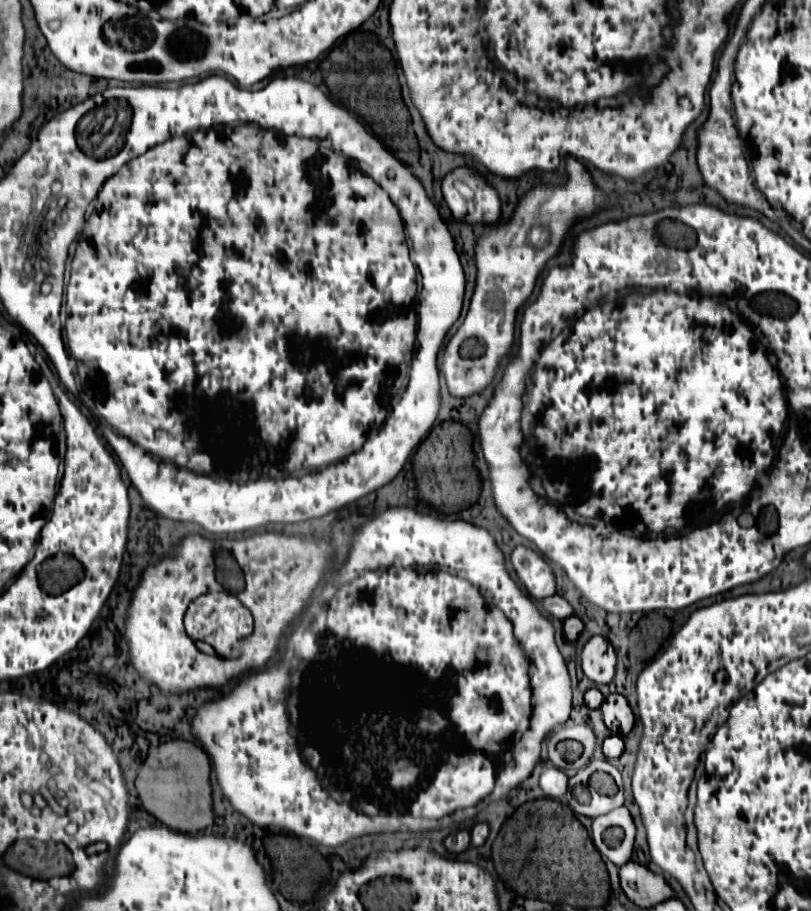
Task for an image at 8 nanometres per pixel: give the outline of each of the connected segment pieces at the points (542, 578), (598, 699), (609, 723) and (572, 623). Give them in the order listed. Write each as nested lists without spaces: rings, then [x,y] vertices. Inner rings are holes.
[[[522,545],[516,547],[510,555],[510,561],[518,579],[522,581],[532,599],[540,601],[556,593],[556,581],[550,565],[534,549]]]
[[[590,687],[590,689],[584,693],[584,701],[586,701],[586,705],[588,705],[590,709],[598,709],[600,703],[602,703],[602,699],[604,699],[604,695],[602,695],[596,687]]]
[[[612,693],[604,699],[600,709],[602,709],[602,715],[604,715],[606,727],[614,735],[626,737],[630,733],[630,729],[634,725],[634,715],[632,715],[632,709],[630,709],[626,697],[622,697],[618,693]]]
[[[576,615],[564,619],[564,635],[566,635],[568,641],[576,641],[578,635],[582,633],[582,629],[584,629],[584,625],[582,625],[582,621]]]

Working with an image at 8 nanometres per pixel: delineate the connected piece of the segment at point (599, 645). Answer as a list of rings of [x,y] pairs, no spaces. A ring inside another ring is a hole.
[[[592,637],[582,649],[582,671],[594,683],[610,683],[616,669],[616,653],[606,637]]]

